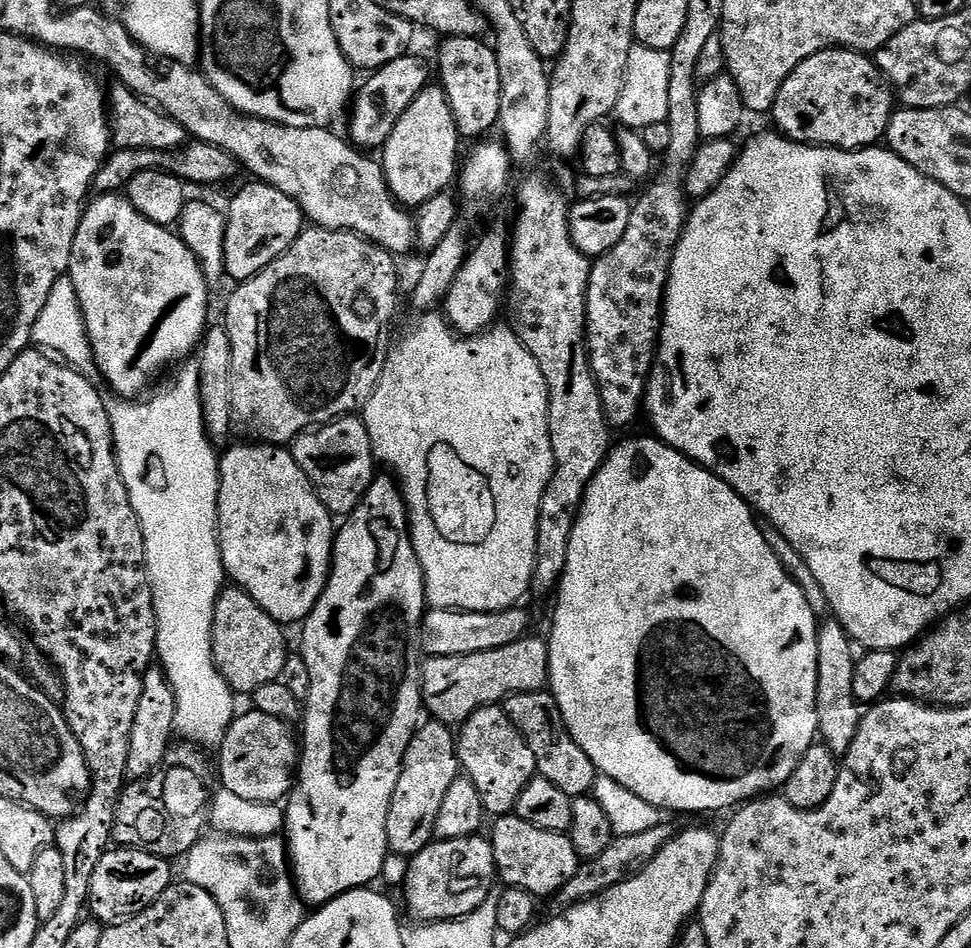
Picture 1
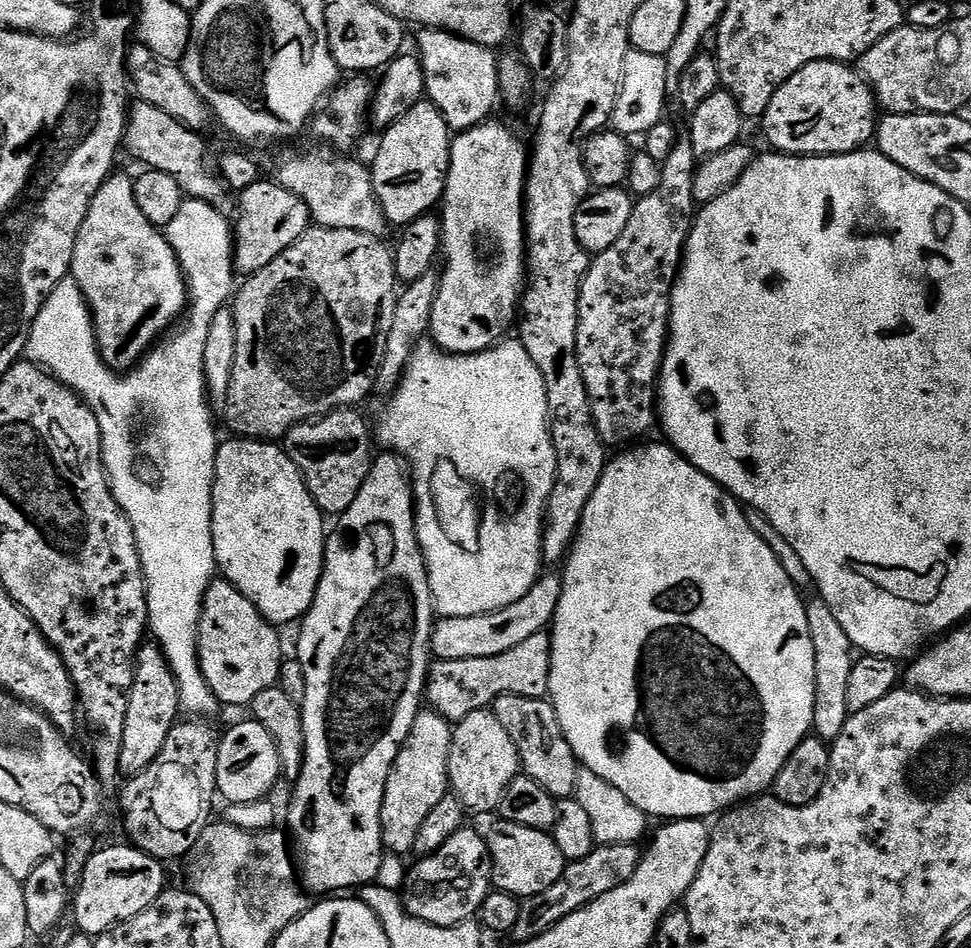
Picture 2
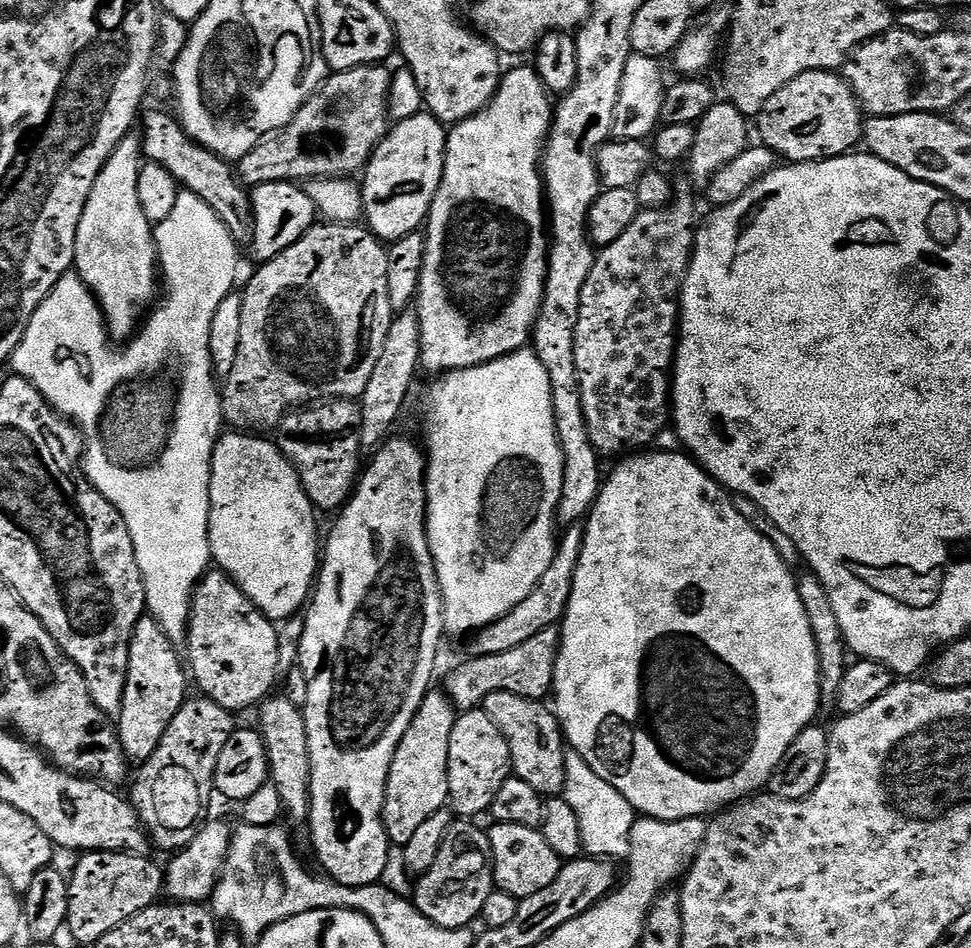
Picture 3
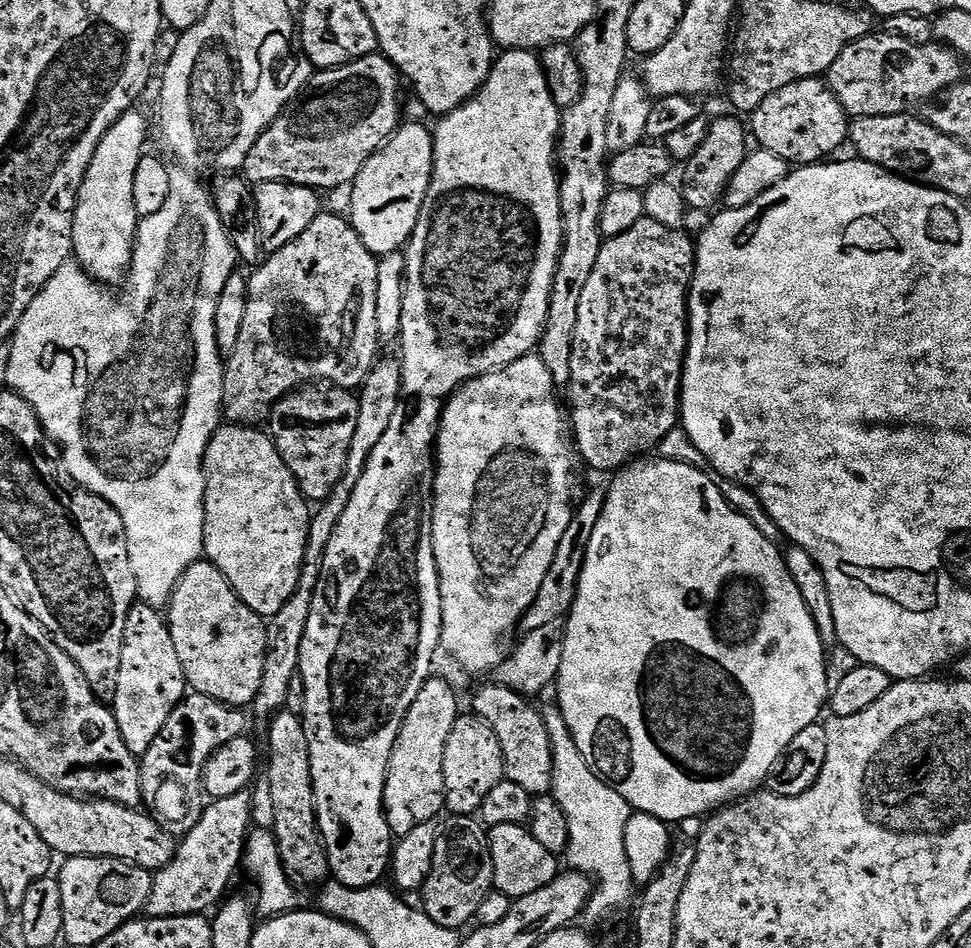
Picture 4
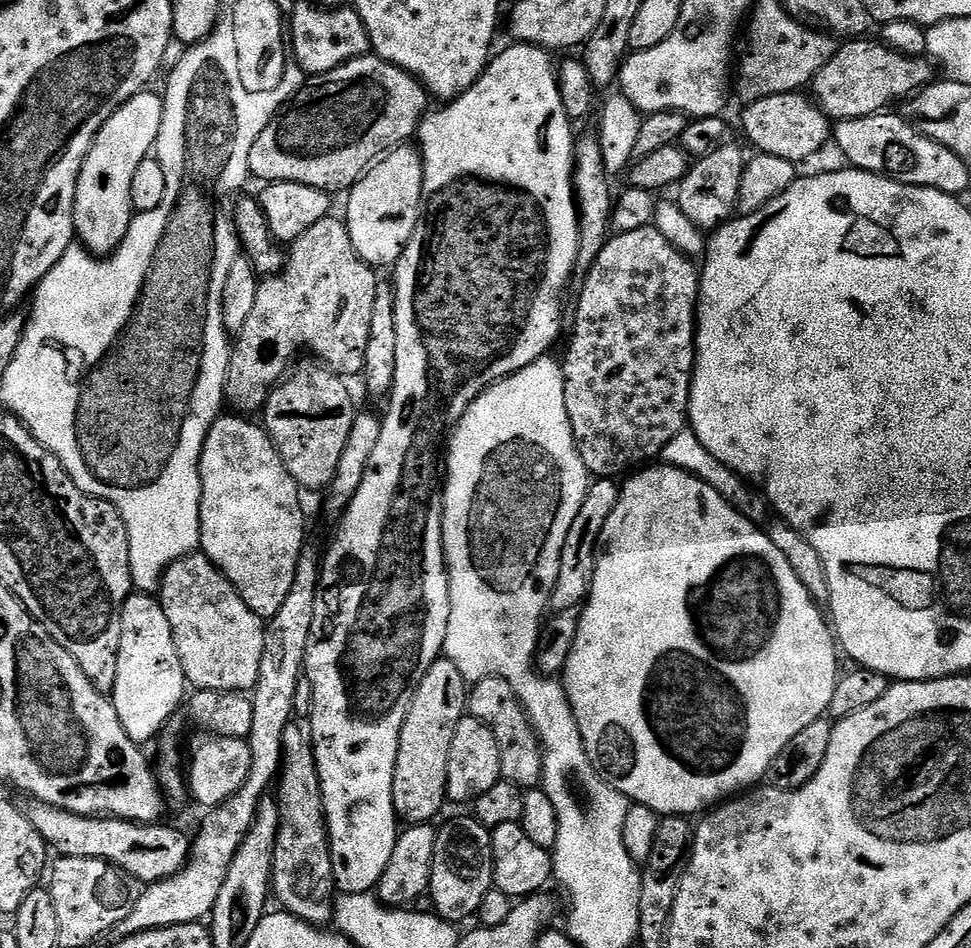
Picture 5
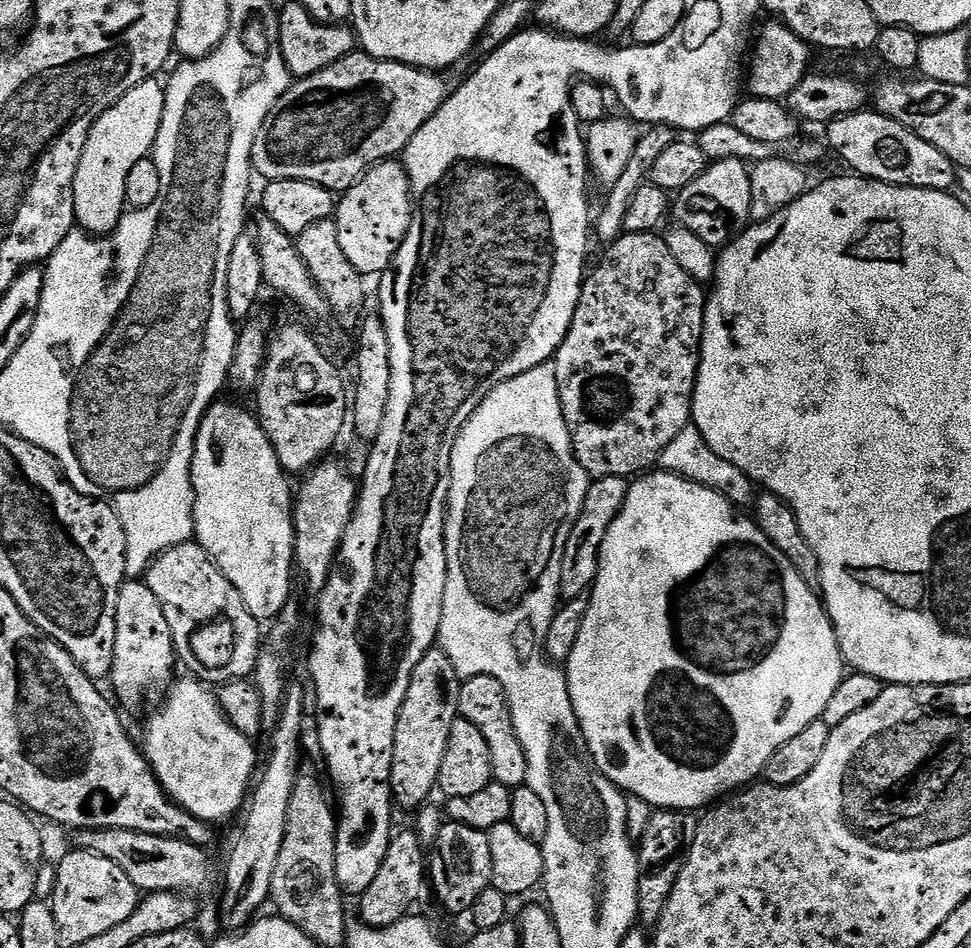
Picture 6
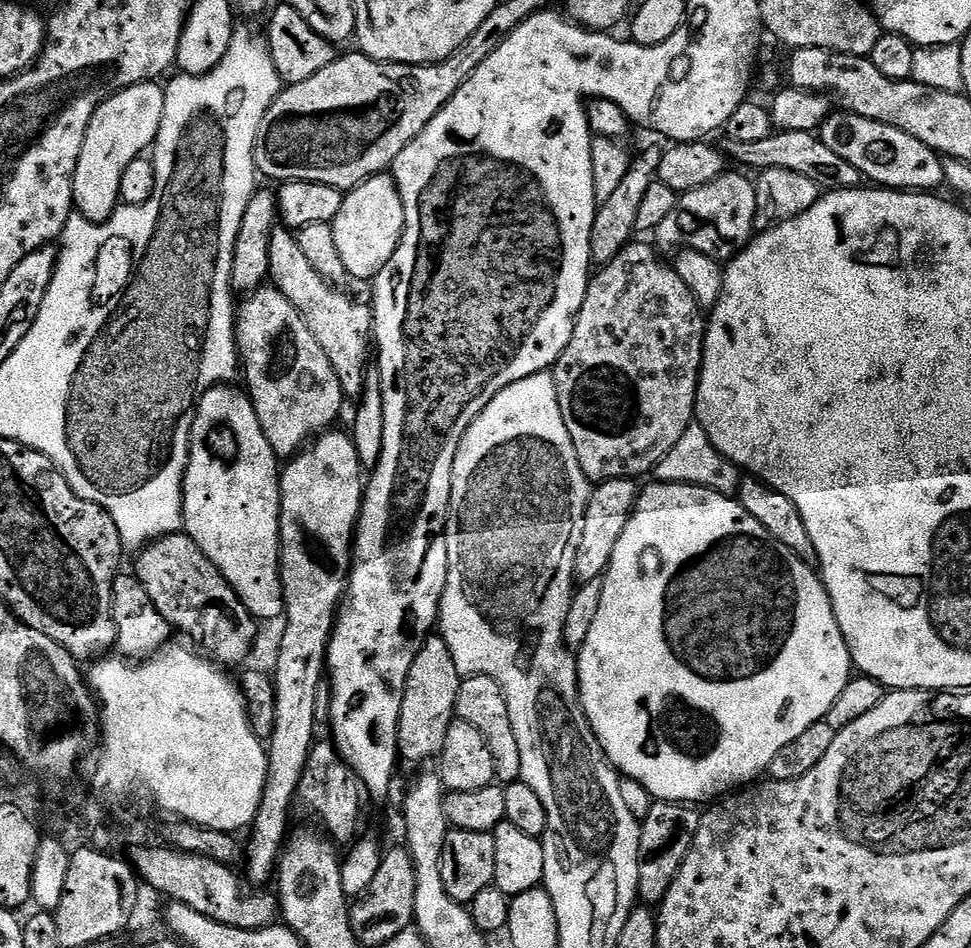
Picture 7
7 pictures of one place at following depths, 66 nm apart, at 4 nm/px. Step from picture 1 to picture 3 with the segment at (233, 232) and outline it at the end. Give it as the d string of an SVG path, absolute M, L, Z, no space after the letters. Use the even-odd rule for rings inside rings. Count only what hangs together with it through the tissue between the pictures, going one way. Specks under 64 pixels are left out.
M279 180L269 184L257 184L251 189L252 198L252 243L250 251L256 262L272 260L282 250L294 246L317 223L318 213L314 202L303 187Z

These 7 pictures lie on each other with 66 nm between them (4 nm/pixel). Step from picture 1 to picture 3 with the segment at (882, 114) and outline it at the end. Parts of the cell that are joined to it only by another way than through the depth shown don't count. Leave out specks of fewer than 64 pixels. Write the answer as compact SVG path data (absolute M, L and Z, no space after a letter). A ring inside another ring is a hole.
M829 70L798 74L794 82L786 82L786 86L782 86L782 90L778 90L778 94L774 94L774 98L766 102L766 106L762 106L758 123L760 123L760 136L764 139L761 140L763 147L772 149L777 157L785 161L805 164L811 160L829 160L835 156L849 155L861 143L865 119L865 113L843 75Z

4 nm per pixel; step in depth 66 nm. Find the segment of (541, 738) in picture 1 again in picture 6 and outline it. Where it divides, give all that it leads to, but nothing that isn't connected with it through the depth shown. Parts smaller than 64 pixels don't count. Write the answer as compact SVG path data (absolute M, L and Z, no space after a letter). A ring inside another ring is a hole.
M489 676L467 677L460 685L458 706L459 719L474 722L482 738L486 738L486 746L490 746L493 781L511 789L525 787L528 782L528 763L522 750L522 742L518 742L518 734L512 725L512 715L508 709L508 699L502 682Z

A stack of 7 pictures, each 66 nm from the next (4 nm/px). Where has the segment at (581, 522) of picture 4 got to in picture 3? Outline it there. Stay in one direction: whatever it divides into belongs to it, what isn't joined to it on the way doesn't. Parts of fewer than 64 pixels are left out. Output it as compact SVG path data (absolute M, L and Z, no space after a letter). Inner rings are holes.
M568 526L563 529L556 546L556 553L550 562L550 570L542 574L538 586L534 586L534 590L530 590L530 594L526 594L526 598L522 598L522 602L514 606L514 610L510 610L510 614L479 629L471 637L471 640L473 639L472 650L470 650L472 656L489 656L514 650L514 646L522 646L522 642L530 642L534 634L547 628L555 628L563 621L564 612L570 602L570 590L574 586L574 570L578 566L583 541L583 527Z

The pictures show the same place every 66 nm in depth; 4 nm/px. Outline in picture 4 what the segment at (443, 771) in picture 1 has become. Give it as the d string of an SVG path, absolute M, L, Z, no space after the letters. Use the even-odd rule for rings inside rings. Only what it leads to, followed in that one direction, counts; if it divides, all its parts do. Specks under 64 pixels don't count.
M430 678L418 690L418 698L410 702L402 730L390 754L386 786L384 787L384 813L393 837L410 834L422 822L430 822L445 811L446 778L442 774L442 758L446 755L446 738L454 730L454 722L461 716L460 700L448 680Z

